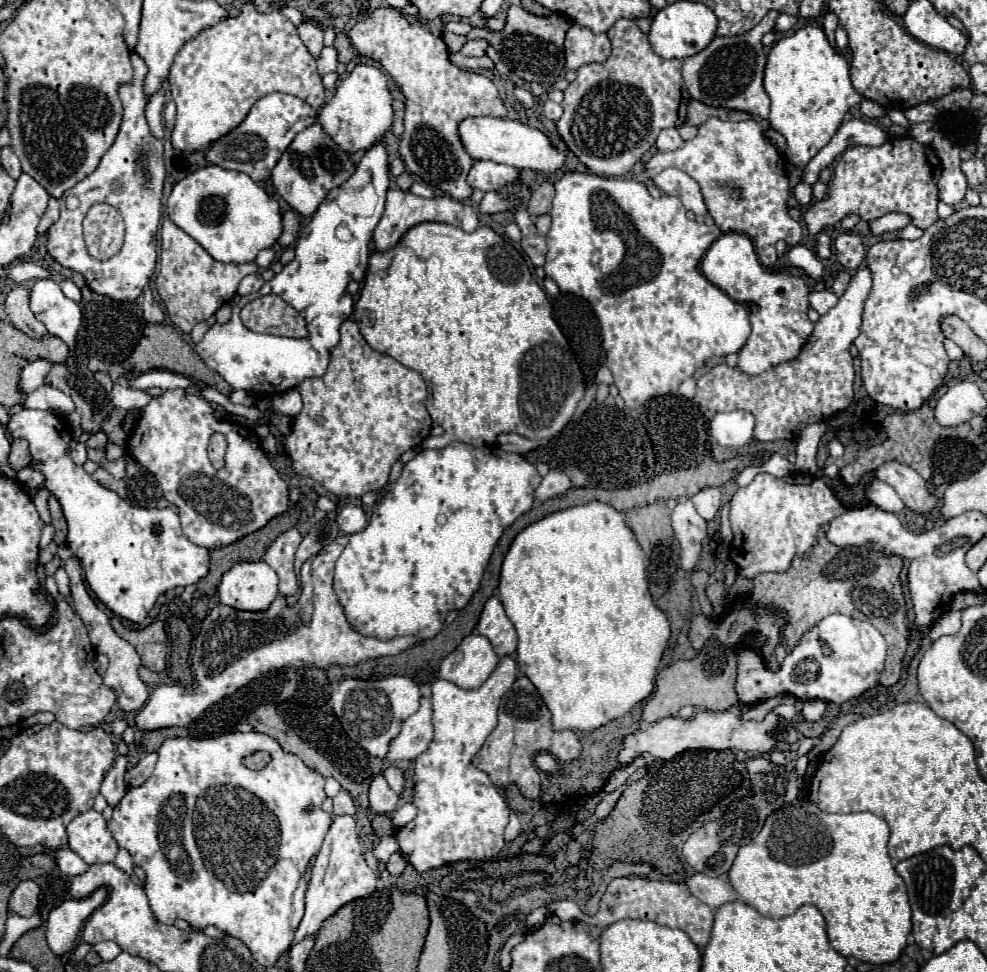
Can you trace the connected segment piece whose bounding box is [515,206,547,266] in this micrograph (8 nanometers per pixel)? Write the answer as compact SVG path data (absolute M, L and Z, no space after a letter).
M521 206L517 208L515 212L515 224L519 226L523 238L521 238L521 248L523 252L531 258L531 262L535 266L543 266L545 264L545 254L547 254L547 244L545 244L545 238L537 234L535 230L535 224L531 222L527 210Z

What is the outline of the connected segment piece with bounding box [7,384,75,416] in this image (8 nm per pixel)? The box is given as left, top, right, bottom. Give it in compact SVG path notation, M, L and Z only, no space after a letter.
M47 384L41 386L41 388L37 388L33 394L29 394L23 404L11 406L11 408L7 410L7 414L13 416L13 414L21 412L23 408L57 410L57 412L63 412L63 414L71 414L71 412L75 410L73 400L71 400L67 394L63 394L61 390L57 390L57 388L53 388L53 386L47 386Z

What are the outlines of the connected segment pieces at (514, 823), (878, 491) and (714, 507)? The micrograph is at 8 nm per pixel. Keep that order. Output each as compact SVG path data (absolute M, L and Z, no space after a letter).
M511 814L511 818L509 818L509 824L507 824L507 828L505 828L505 840L509 842L509 840L517 838L519 834L521 834L521 822L519 822L517 814Z
M877 478L865 488L865 494L867 494L867 498L869 498L875 506L879 506L879 508L883 508L883 510L887 510L887 512L897 514L897 512L903 510L903 502L901 502L901 498L897 496L897 492L895 492L889 484L885 484L885 482L877 480Z
M703 488L691 500L693 500L697 512L705 520L711 520L721 508L721 492L719 492L719 488Z

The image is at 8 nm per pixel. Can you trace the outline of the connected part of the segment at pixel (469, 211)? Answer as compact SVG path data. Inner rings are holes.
M389 190L387 192L387 202L385 202L385 212L383 212L383 218L379 220L377 228L373 230L373 242L375 242L375 250L377 252L385 252L385 250L391 250L401 238L403 234L421 224L421 222L443 222L443 224L451 224L451 226L457 226L465 232L473 232L477 226L479 226L479 218L475 214L475 210L471 208L471 204L465 204L465 202L459 202L459 200L453 200L451 196L437 196L433 200L429 198L421 198L421 196L415 196L411 192L403 192L403 190Z

